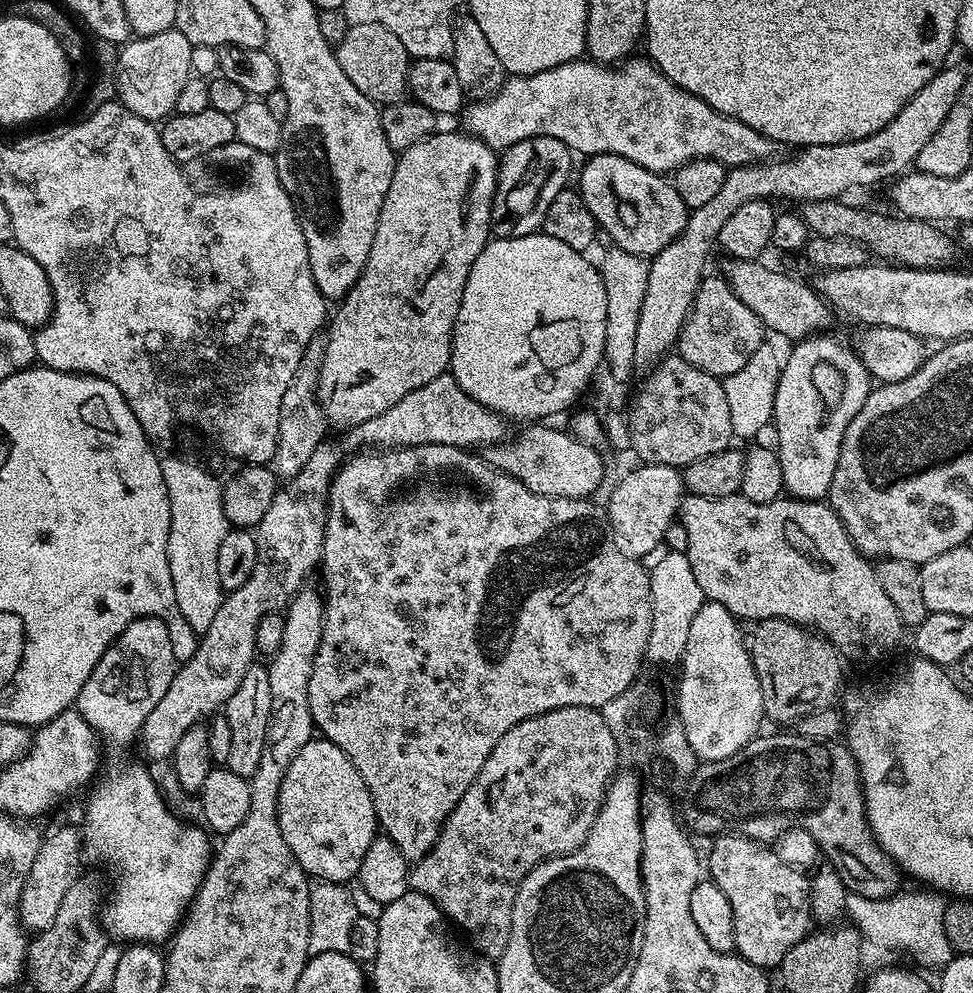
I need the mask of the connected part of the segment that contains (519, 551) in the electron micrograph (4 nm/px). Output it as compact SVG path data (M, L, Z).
M423 444L422 446L393 448L381 452L364 450L359 454L349 455L337 468L328 491L328 517L324 527L324 554L322 557L324 629L322 630L322 642L318 642L318 654L314 658L314 670L310 670L310 686L308 687L310 714L315 731L323 739L334 742L334 746L338 746L338 750L342 750L342 754L346 754L346 758L350 758L350 762L358 770L358 774L366 782L372 795L379 831L388 836L398 846L398 850L402 850L402 854L409 862L420 860L436 845L436 839L440 837L440 831L443 830L454 806L458 806L462 794L466 794L466 790L472 785L474 778L478 778L478 770L482 770L486 758L490 758L490 750L494 750L494 746L498 746L498 738L502 738L502 734L506 734L506 730L514 730L514 726L518 726L518 722L526 722L526 718L534 718L538 714L549 712L566 704L586 706L597 710L603 709L606 702L614 702L614 698L618 698L625 690L637 683L639 676L636 675L640 672L640 663L645 663L645 652L651 637L651 578L649 571L643 567L641 561L624 551L620 541L616 538L616 531L613 530L612 523L608 521L607 511L601 505L599 508L598 505L592 503L596 502L588 498L571 500L570 498L554 498L546 494L534 494L534 490L530 490L522 482L518 482L518 478L499 472L497 468L487 464L483 455L445 444Z

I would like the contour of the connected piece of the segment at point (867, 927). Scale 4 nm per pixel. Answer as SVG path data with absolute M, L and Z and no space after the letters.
M901 890L886 898L866 898L855 894L848 897L847 919L857 928L861 937L880 948L889 948L892 952L905 952L921 969L936 968L942 970L954 959L950 938L946 938L944 910L946 900L935 890L907 892Z

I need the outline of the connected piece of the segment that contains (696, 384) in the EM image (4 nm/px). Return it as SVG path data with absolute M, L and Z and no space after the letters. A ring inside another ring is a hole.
M678 354L665 356L645 376L648 377L645 378L640 393L631 397L630 407L627 409L631 451L637 452L643 463L668 464L671 468L680 470L698 458L726 450L733 443L729 403L726 402L725 391L717 377L698 370L698 366L690 366L690 362L683 360Z

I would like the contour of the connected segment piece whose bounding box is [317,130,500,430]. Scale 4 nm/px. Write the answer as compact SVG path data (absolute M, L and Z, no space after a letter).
M437 130L422 142L410 146L404 152L399 153L394 166L394 178L390 178L390 190L386 190L386 202L382 202L382 214L378 214L378 230L374 230L374 246L370 246L370 258L366 258L366 266L354 282L352 289L345 294L344 299L339 301L340 308L331 317L327 325L326 339L324 340L324 357L320 368L320 377L317 386L319 388L319 401L321 410L329 425L347 430L358 426L362 422L382 414L382 410L390 410L394 402L406 398L410 390L418 390L426 386L434 378L445 375L452 363L452 331L454 322L458 318L458 306L462 302L462 290L466 286L466 278L470 278L470 270L482 254L482 250L488 245L492 231L492 203L496 197L496 179L500 162L497 149L492 148L486 142L482 142L476 136L469 136L463 131L443 132Z

